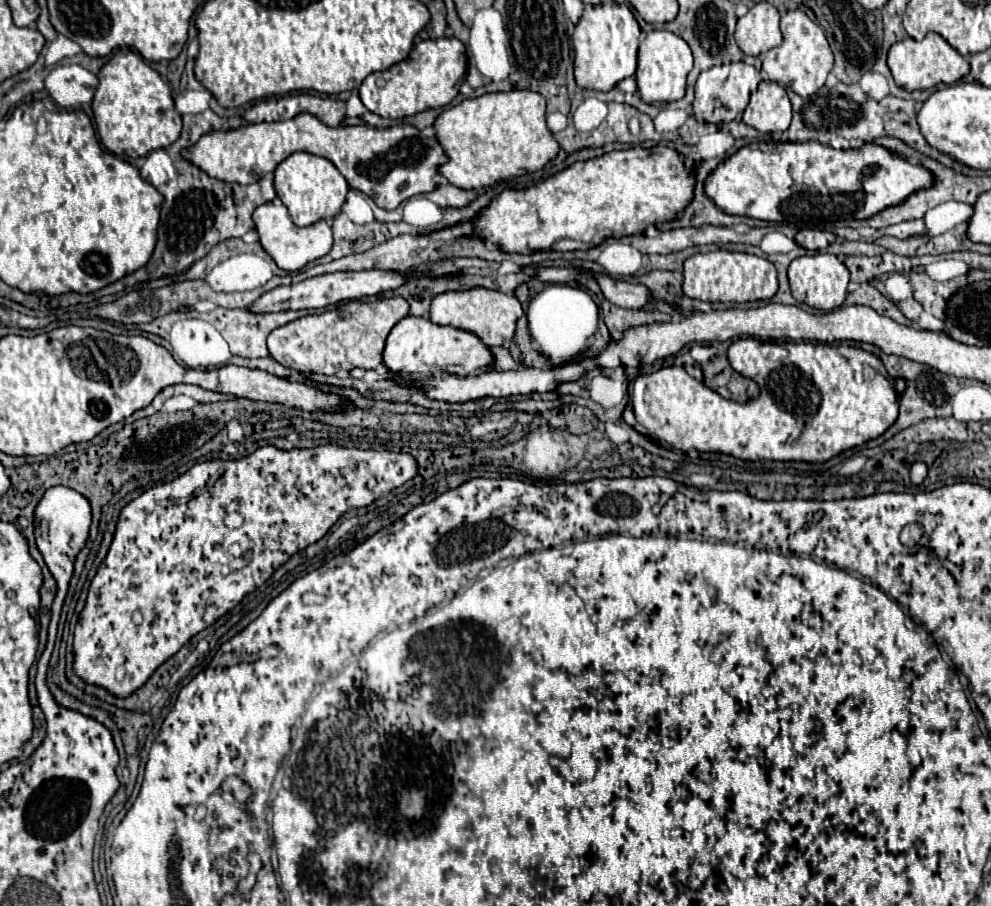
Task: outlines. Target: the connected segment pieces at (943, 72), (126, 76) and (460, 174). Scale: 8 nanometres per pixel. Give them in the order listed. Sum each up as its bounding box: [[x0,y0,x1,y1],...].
[[887,33,969,91],[93,47,181,157],[433,89,559,189]]

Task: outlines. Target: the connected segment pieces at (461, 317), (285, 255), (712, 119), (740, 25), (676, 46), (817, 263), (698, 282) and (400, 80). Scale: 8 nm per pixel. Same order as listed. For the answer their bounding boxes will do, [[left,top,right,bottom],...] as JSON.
[[431,289,523,347],[253,197,333,273],[693,61,760,123],[735,3,781,55],[637,29,693,103],[789,253,849,311],[683,251,777,301],[359,37,467,119]]

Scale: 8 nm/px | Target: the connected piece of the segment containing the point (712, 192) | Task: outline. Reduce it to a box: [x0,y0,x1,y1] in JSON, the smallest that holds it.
[705,141,933,229]

